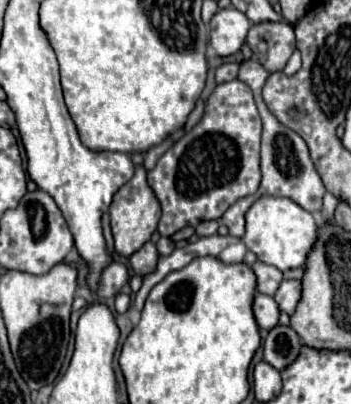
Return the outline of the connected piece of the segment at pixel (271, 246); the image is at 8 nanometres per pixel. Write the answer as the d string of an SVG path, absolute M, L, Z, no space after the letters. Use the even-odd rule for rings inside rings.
M265 195L259 197L245 213L245 235L241 241L257 255L259 261L273 265L279 271L289 271L305 265L305 255L311 251L315 237L317 223L309 211L297 207L297 203L287 197Z

